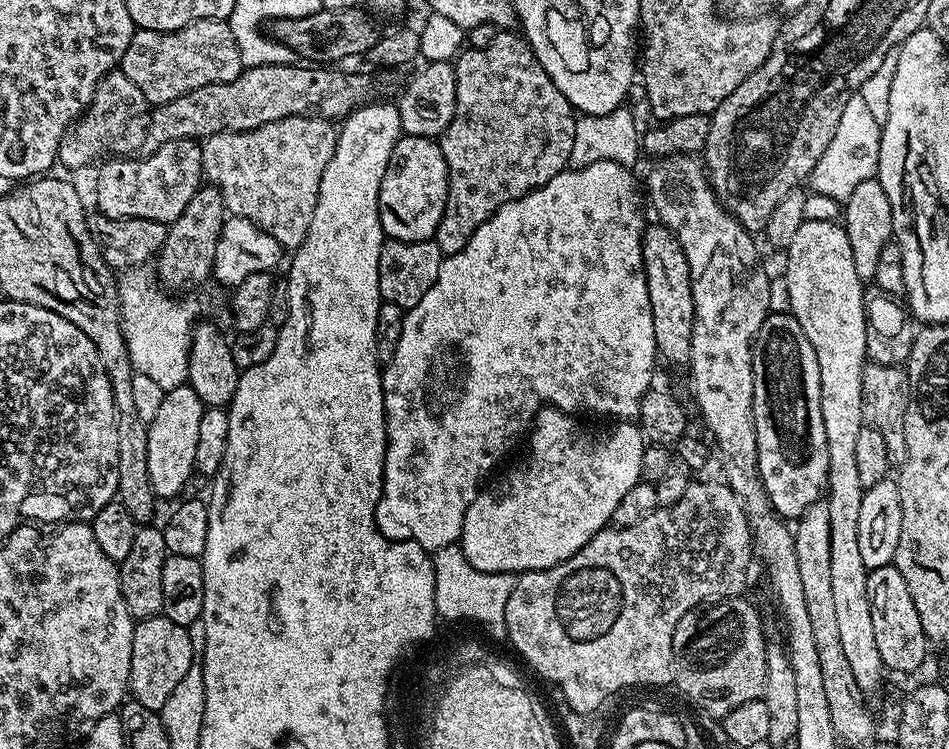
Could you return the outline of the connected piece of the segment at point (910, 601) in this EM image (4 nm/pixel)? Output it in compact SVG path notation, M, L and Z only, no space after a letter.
M895 563L869 571L866 594L870 598L870 619L874 621L874 643L878 645L878 654L882 658L885 669L889 673L918 671L928 656L930 641L922 630L922 618L918 618L918 610L914 610L914 598L910 598L910 590L906 590L906 578L898 574Z

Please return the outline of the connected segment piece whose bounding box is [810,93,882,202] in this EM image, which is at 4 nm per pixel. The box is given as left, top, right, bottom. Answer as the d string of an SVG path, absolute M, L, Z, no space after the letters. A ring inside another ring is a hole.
M859 93L851 96L842 110L841 121L835 130L834 138L826 148L822 158L815 164L810 177L810 185L820 196L825 196L828 202L843 202L854 194L854 186L876 176L878 158L881 150L882 128L873 119L867 103Z

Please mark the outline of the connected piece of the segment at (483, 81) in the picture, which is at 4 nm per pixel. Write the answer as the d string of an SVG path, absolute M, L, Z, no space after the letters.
M497 31L490 46L461 51L454 67L458 86L456 109L450 126L446 126L438 140L448 167L448 197L434 239L444 256L462 251L474 230L478 230L478 226L502 206L530 194L535 188L543 188L550 178L569 167L578 119L578 113L566 94L554 86L550 74L546 74L519 31Z

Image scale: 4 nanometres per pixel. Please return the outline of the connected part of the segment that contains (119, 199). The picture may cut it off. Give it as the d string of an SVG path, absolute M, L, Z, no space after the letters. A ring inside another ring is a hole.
M175 140L166 142L166 146L147 153L143 158L145 160L112 160L109 164L99 165L95 207L104 216L119 220L129 216L173 224L202 186L202 147L195 140Z

